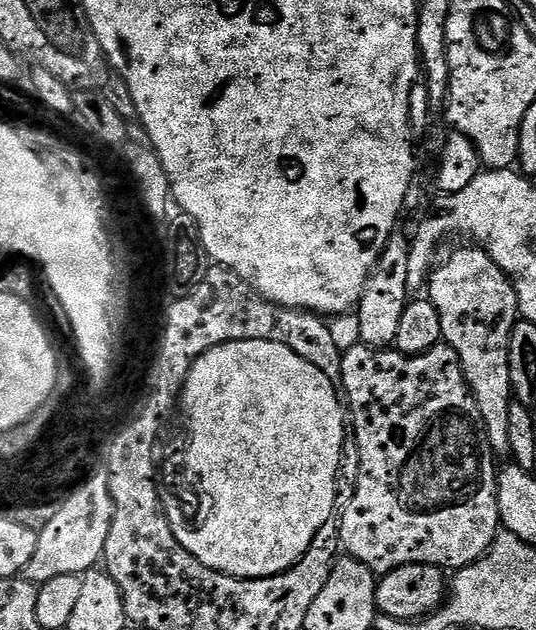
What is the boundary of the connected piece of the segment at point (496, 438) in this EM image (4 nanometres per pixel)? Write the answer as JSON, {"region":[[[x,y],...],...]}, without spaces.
{"region":[[[478,247],[459,249],[447,262],[436,264],[429,278],[429,299],[433,307],[437,307],[437,315],[441,315],[441,331],[443,341],[457,351],[459,362],[467,385],[471,388],[473,399],[477,403],[477,411],[481,411],[481,419],[485,423],[485,435],[489,439],[489,447],[496,458],[511,457],[509,447],[509,409],[513,402],[511,376],[509,375],[509,343],[511,332],[516,321],[520,320],[519,296],[515,294],[515,284],[501,267],[487,254],[487,250]]]}

